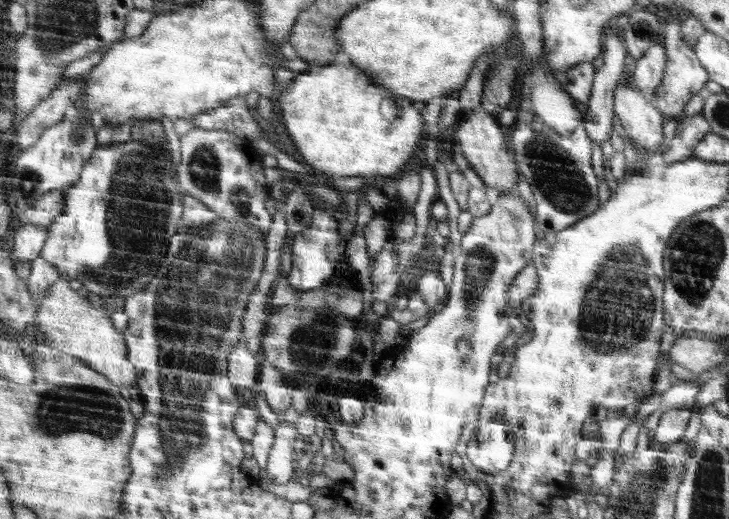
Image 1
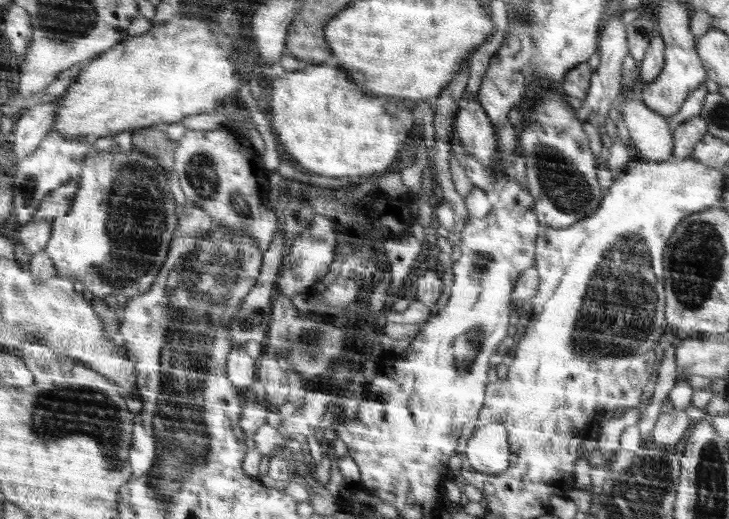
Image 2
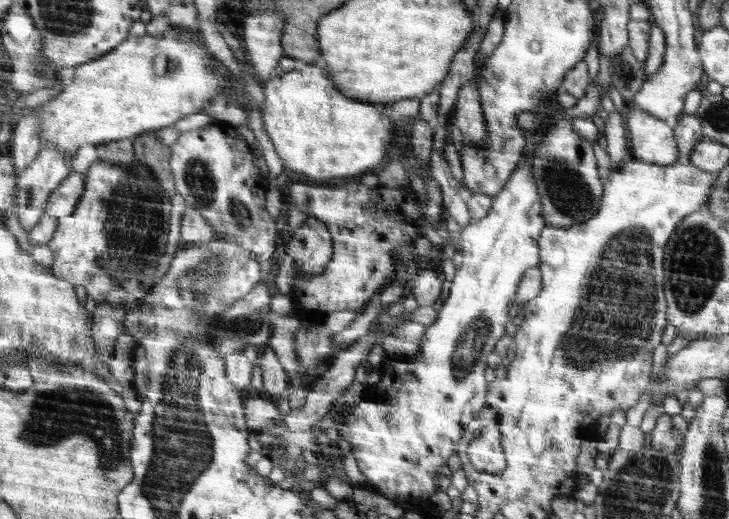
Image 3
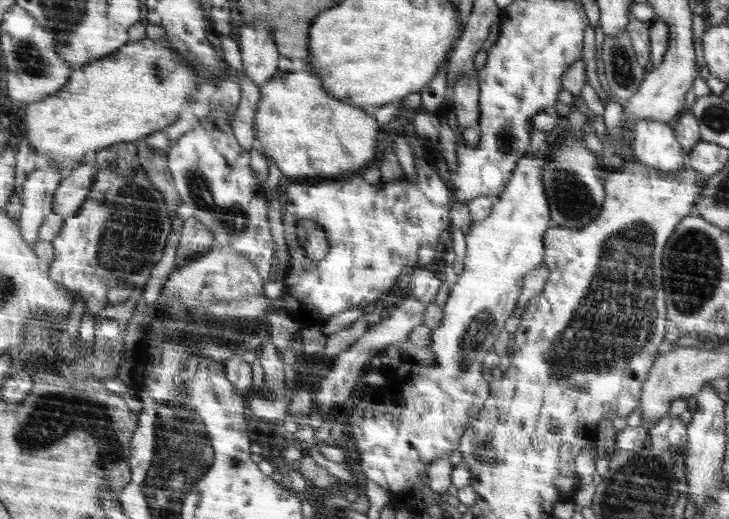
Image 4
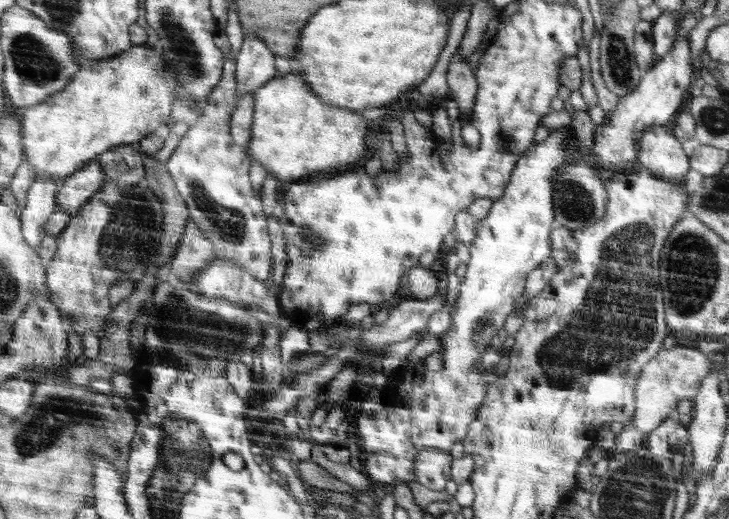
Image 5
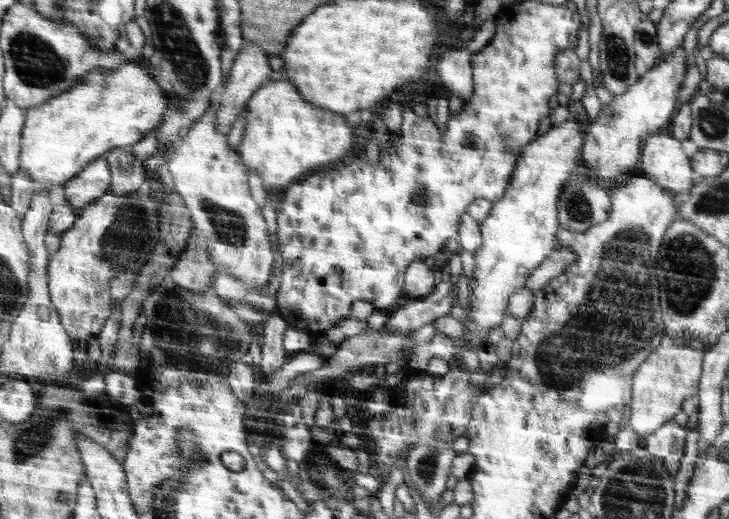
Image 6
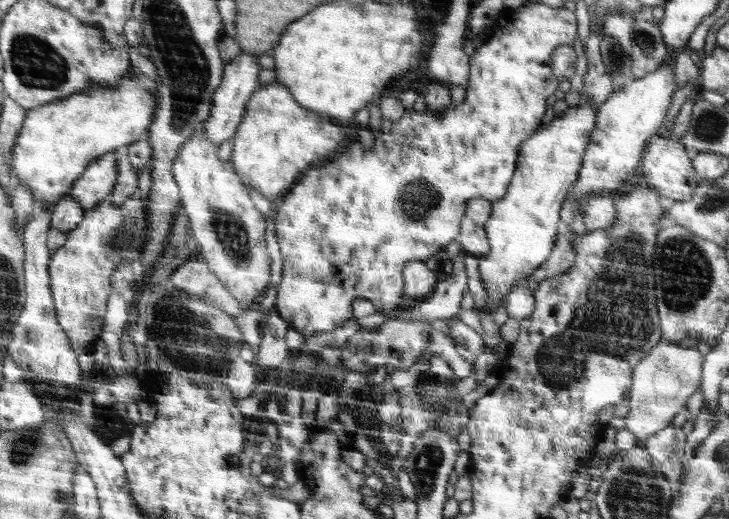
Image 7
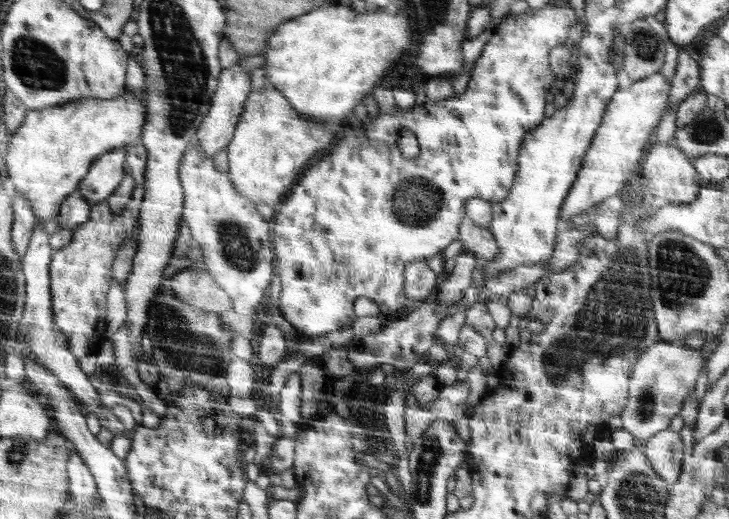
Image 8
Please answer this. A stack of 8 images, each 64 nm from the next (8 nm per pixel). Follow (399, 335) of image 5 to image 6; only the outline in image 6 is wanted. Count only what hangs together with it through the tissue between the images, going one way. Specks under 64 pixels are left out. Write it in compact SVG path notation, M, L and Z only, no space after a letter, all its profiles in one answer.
M450 255L449 257L450 281L445 283L442 281L427 297L415 299L408 297L408 302L395 308L389 316L385 324L388 331L394 331L396 335L406 335L406 333L416 331L434 322L436 318L450 313L454 282L458 283L463 269L459 255Z

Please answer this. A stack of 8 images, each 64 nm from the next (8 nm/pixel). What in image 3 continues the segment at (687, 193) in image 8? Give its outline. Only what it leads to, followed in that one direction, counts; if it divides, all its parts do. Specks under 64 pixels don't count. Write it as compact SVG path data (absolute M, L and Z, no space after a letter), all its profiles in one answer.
M627 103L630 111L628 112L628 134L632 142L631 158L640 159L652 164L672 165L679 158L679 145L674 135L672 123L666 123L663 119L654 118L654 115L648 114L638 107L632 107Z

